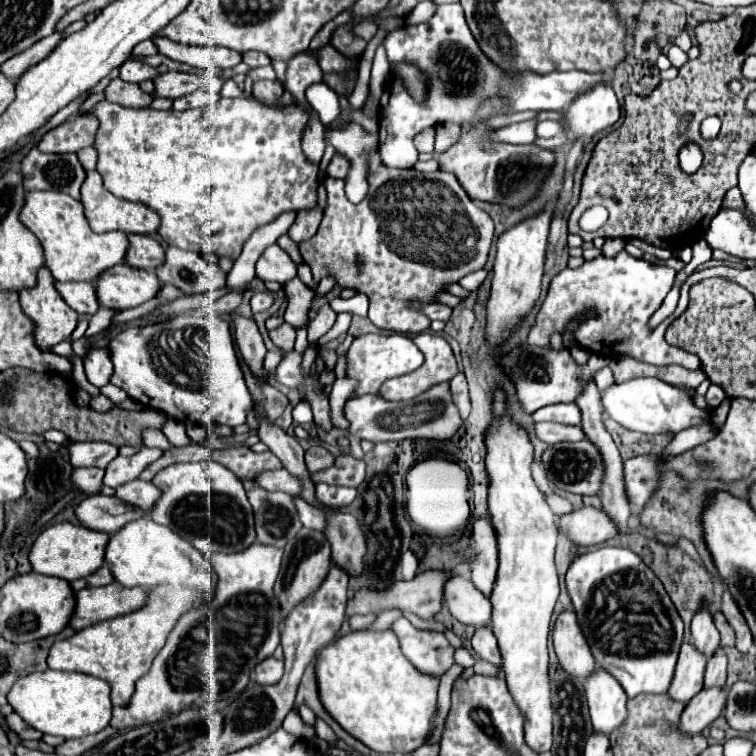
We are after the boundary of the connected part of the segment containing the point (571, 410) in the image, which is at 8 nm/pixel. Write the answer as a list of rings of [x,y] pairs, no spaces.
[[[561,403],[561,405],[549,405],[545,409],[537,409],[533,413],[535,421],[555,421],[565,425],[581,425],[581,411],[575,403]]]

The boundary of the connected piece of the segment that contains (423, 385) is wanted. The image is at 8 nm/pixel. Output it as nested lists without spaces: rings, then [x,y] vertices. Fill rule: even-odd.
[[[417,335],[415,345],[425,355],[425,363],[405,377],[385,381],[379,395],[387,401],[411,399],[437,383],[451,381],[459,372],[455,355],[443,337]]]

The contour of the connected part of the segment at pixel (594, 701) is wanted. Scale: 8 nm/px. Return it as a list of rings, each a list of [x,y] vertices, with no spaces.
[[[597,667],[585,681],[585,695],[589,703],[589,715],[593,721],[593,729],[599,733],[611,733],[625,721],[625,703],[627,695],[619,681],[607,673],[605,669]]]

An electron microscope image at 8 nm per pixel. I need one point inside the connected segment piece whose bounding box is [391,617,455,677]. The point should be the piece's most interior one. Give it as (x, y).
(430, 652)

